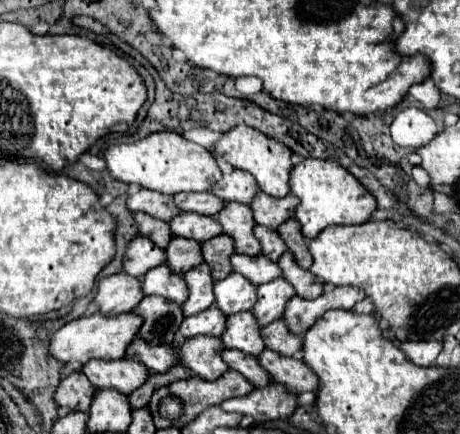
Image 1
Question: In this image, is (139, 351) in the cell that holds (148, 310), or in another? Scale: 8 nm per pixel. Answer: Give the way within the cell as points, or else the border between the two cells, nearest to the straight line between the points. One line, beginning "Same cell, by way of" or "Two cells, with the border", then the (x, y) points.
Two cells, with the border (137, 335), (139, 337), (139, 340), (144, 340), (147, 344), (153, 346), (176, 344)

